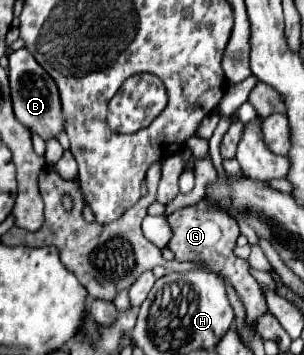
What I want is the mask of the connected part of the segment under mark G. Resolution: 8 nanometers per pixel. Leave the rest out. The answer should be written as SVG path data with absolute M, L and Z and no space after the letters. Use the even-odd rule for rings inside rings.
M197 202L193 206L187 206L187 208L181 208L173 214L169 214L167 222L171 224L171 228L175 232L175 236L167 244L169 250L173 250L175 260L177 262L199 262L203 268L225 278L235 288L237 296L241 298L241 302L245 306L245 326L249 330L253 330L255 334L259 334L257 320L269 312L267 300L265 300L261 286L249 272L249 262L237 258L233 252L237 236L239 236L239 226L235 224L235 220L227 220L227 216L223 216L223 212L211 212L211 208L207 208L207 204Z

